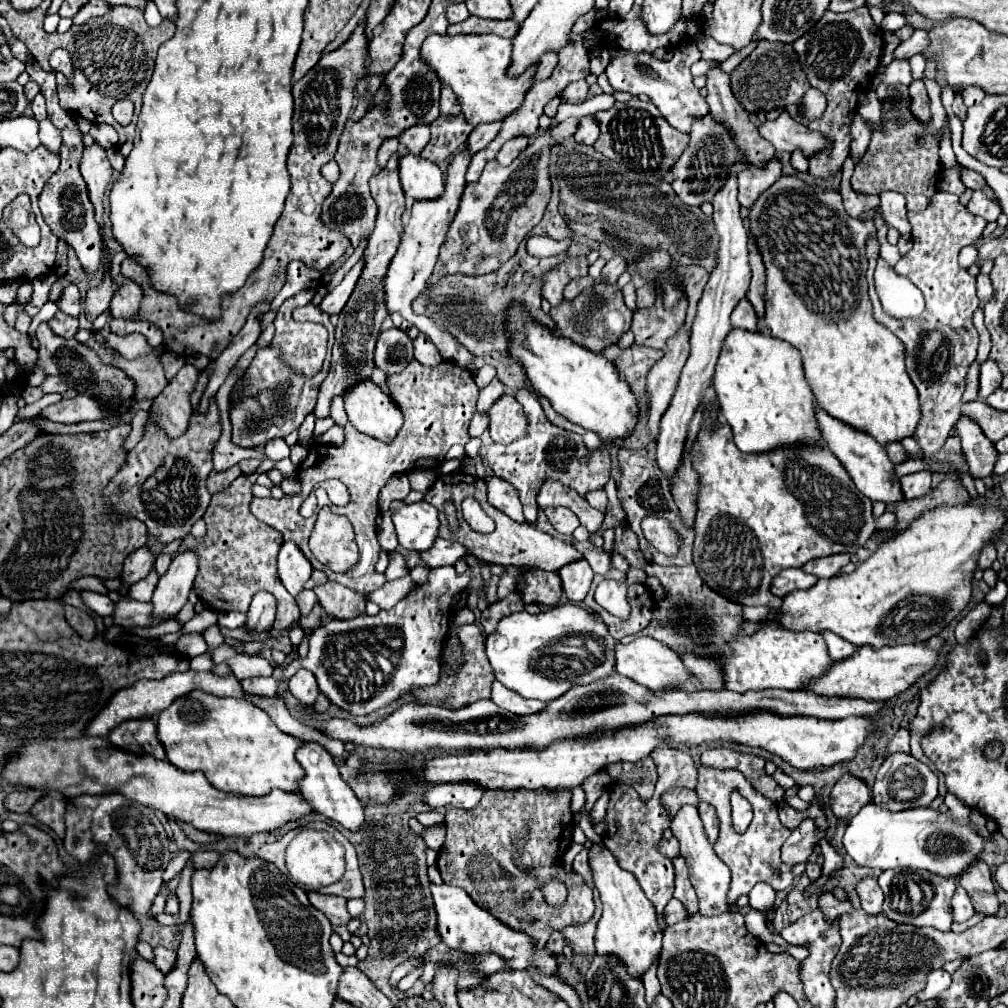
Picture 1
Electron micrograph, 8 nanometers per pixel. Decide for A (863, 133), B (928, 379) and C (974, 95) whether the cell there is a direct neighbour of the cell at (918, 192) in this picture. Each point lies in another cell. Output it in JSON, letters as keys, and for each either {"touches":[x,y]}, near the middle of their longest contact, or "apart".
{"A":{"touches":[867,147]},"B":{"touches":[926,206]},"C":"apart"}

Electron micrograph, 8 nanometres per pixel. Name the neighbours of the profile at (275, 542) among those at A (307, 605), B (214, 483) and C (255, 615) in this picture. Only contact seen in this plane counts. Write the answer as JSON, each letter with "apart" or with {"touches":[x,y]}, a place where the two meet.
{"A":{"touches":[297,606]},"B":{"touches":[228,486]},"C":{"touches":[275,600]}}

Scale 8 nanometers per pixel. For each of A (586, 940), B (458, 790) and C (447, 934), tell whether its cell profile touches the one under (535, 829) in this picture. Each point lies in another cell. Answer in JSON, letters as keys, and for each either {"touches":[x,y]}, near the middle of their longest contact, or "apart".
{"A":{"touches":[574,924]},"B":{"touches":[467,808]},"C":{"touches":[495,916]}}

